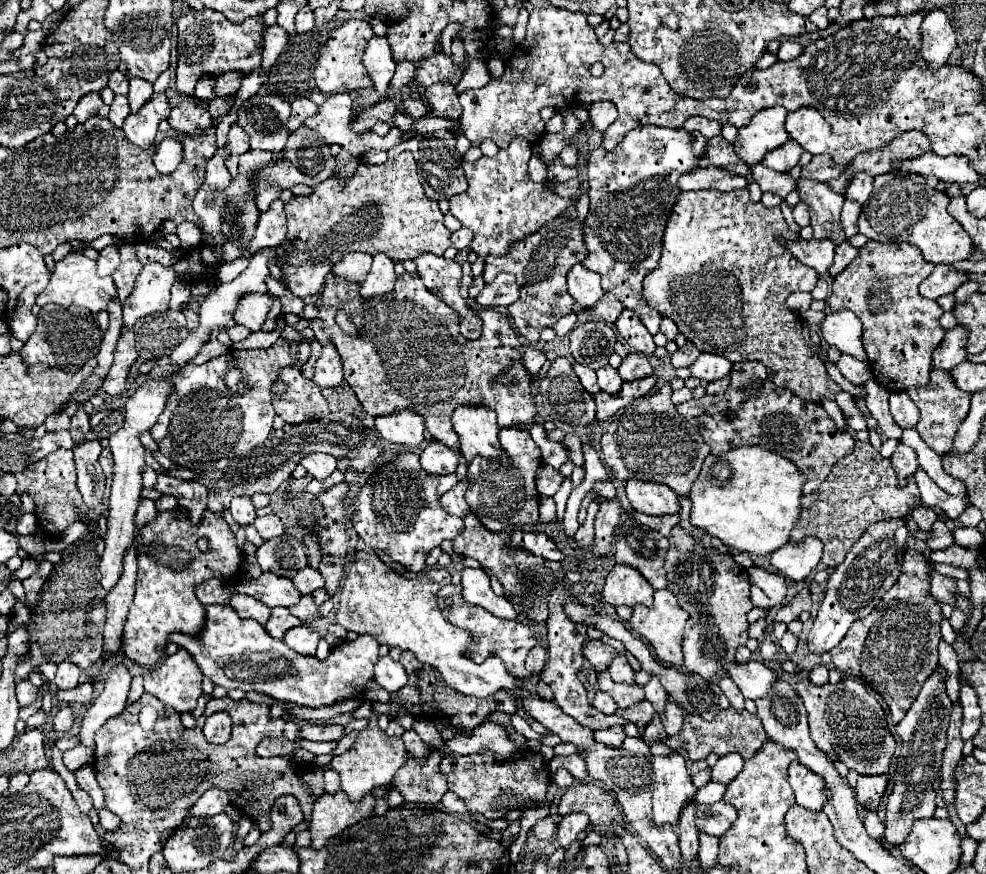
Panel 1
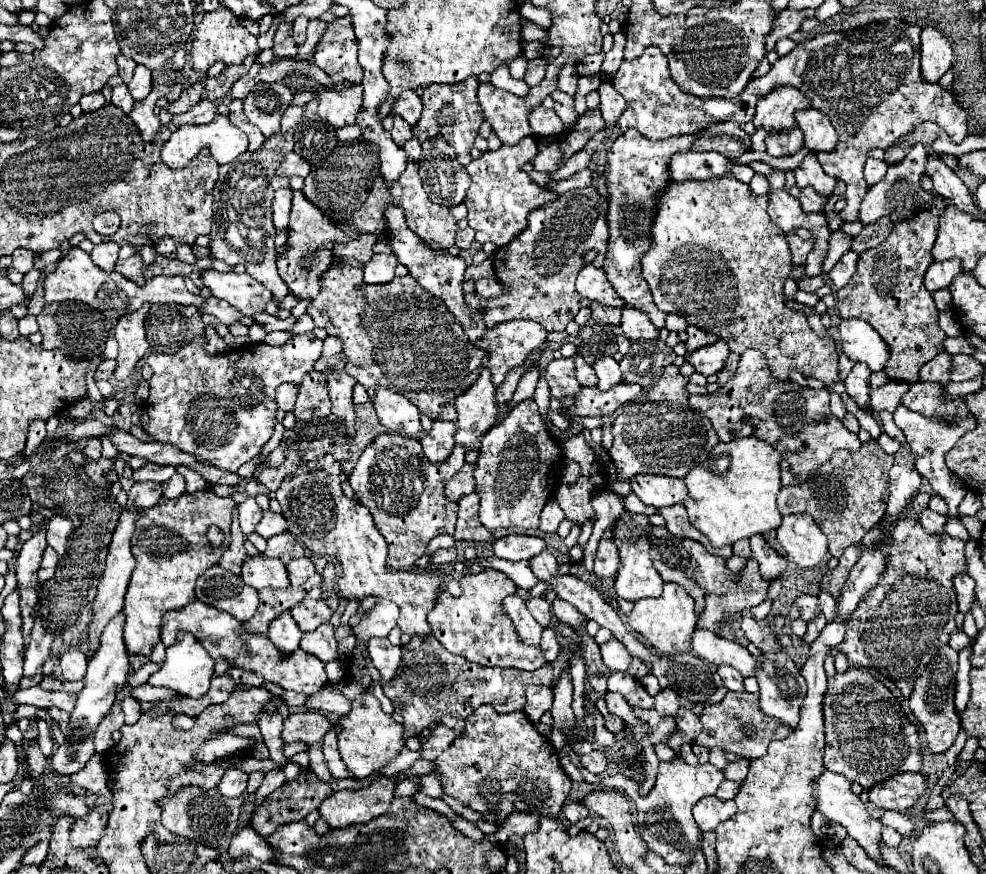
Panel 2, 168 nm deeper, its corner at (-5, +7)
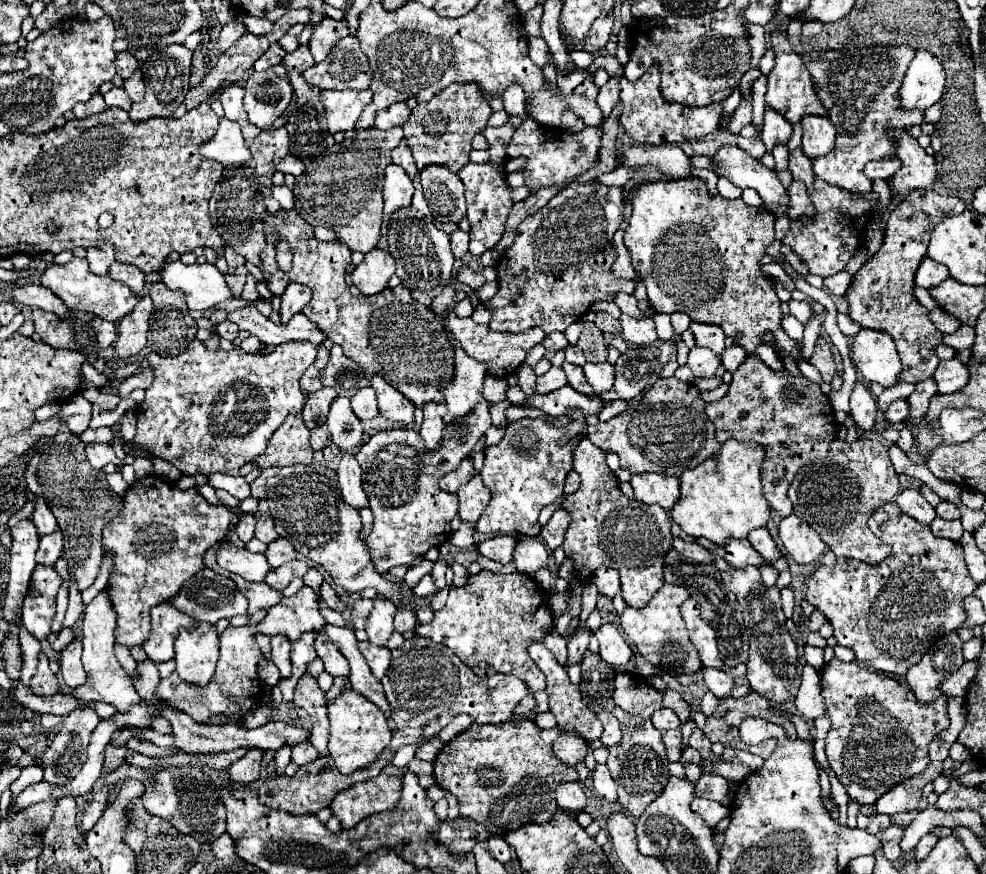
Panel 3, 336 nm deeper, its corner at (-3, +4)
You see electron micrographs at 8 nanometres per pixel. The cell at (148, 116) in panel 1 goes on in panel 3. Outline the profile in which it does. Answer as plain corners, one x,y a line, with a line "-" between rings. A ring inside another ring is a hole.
179,46
177,50
163,50
163,56
153,56
149,64
139,64
145,76
147,92
145,92
145,98
133,104
129,110
129,116
133,122
145,122
149,118
167,118
177,110
177,106
183,102
189,90
191,56
193,56
191,50
187,50
185,46

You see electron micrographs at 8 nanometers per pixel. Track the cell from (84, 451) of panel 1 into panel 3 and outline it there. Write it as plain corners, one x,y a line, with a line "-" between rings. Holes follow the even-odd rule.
87,444
85,452
87,452
87,462
95,470
101,470
109,462
115,462
121,468
121,460
115,456
115,452
109,444

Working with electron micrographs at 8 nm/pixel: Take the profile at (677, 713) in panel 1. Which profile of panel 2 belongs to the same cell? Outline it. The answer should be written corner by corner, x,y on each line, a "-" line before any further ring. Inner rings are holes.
679,709
679,717
675,719
675,723
685,733
685,739
689,739
689,741
695,741
699,737
699,733
703,731
699,717
695,717
689,709

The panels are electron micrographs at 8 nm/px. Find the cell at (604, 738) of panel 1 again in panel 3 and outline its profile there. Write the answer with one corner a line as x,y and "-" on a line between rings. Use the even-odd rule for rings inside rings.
607,710
599,712
597,716
599,716
599,720
603,722
603,736
601,736
603,746
615,746
615,744
621,740
619,720
617,720
611,712
607,712

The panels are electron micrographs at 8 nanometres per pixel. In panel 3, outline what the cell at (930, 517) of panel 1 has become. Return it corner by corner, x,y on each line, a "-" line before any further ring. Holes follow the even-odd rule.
941,502
937,508
935,508
937,516
939,518
945,518
945,520
953,520
953,518
959,518
959,510
953,502

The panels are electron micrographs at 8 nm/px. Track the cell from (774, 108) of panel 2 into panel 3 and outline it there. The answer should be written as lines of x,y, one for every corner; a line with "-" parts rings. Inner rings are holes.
777,32
771,38
773,50
777,54
777,64
775,68
769,72
769,82
767,82
767,94
765,94
765,104
769,108
773,108
775,112
779,112
783,118
787,118
791,124
797,124
801,120
801,116
805,114
817,114
817,116
827,116
825,108
821,106
821,100
815,96
813,90
813,82
809,72
805,70
803,60
793,52
793,48
789,46
787,38
783,34

